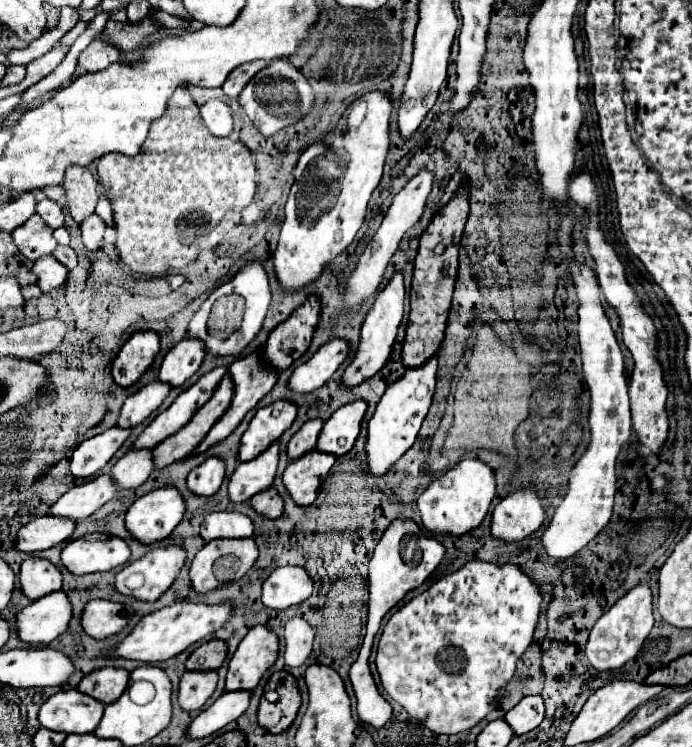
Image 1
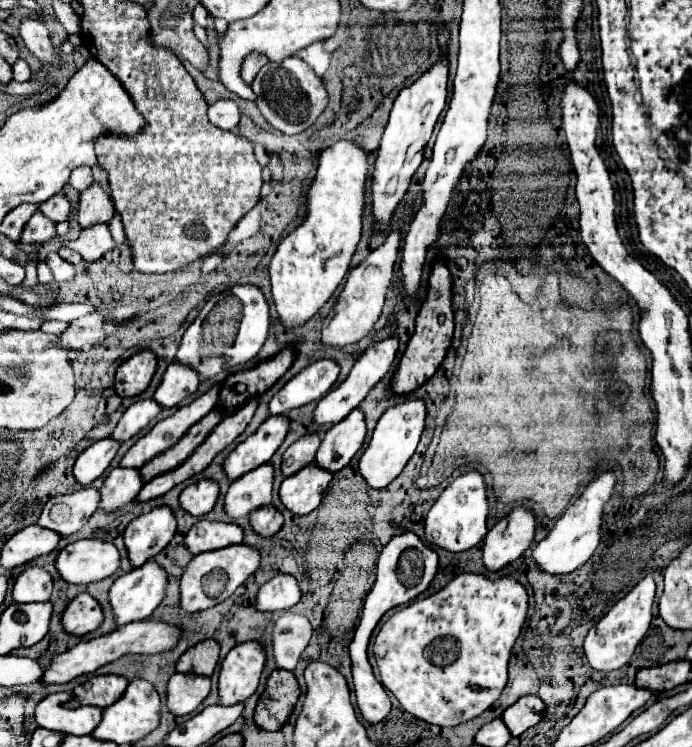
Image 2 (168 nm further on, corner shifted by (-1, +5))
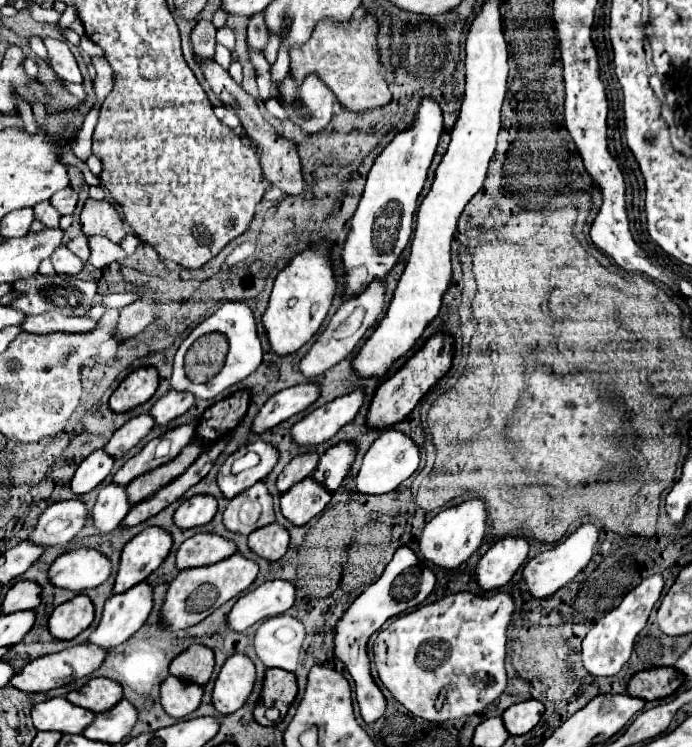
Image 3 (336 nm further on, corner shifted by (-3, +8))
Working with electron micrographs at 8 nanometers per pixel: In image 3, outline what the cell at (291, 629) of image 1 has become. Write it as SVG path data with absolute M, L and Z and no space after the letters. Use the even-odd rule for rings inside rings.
M287 614L267 618L255 634L255 652L267 668L295 672L299 650L305 640L303 624Z

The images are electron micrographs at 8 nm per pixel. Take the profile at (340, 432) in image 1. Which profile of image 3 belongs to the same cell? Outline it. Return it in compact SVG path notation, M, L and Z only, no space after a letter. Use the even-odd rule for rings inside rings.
M341 442L333 448L329 448L321 460L317 470L313 472L313 480L319 482L323 488L327 488L331 494L337 492L343 478L347 476L351 464L355 460L355 446L351 442Z

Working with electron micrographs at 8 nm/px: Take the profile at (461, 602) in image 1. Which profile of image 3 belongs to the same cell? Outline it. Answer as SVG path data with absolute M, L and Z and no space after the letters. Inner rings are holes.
M459 592L421 606L409 614L401 614L375 638L373 662L379 680L413 716L425 718L429 722L445 722L477 714L497 700L505 690L505 646L511 614L513 598L503 592L489 598L475 596L471 592Z

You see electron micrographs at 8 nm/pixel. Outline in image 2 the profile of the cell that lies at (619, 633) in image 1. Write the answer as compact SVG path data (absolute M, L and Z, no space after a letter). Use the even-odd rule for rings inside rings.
M651 575L641 579L623 599L619 599L607 615L601 617L599 623L595 623L589 629L589 635L585 637L585 655L593 669L597 671L613 671L623 667L631 655L635 653L635 647L645 637L649 625L651 625L651 607L655 597L655 581Z

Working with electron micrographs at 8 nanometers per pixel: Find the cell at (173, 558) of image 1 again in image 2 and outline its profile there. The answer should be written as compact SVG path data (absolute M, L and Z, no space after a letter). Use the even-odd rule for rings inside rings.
M153 559L115 579L109 599L117 617L117 627L147 619L167 593L167 571Z

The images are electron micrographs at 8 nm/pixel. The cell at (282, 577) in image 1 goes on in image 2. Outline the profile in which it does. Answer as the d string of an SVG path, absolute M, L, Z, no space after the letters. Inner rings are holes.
M279 573L269 579L257 593L259 611L285 611L297 605L301 599L299 581L289 573Z

